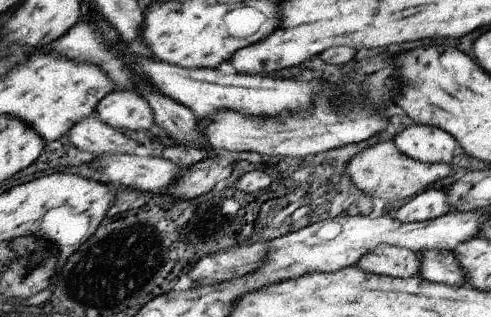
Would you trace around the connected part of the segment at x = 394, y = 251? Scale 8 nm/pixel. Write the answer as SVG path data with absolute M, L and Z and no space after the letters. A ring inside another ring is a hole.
M381 244L377 248L371 248L365 256L361 256L361 260L355 266L363 272L377 276L411 278L419 274L419 252Z

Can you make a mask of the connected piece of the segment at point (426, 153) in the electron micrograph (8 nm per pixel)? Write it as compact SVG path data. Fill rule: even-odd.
M409 126L393 138L395 146L409 158L425 164L451 164L455 140L433 126Z

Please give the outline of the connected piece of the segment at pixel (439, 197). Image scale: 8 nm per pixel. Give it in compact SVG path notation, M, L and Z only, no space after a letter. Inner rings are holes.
M425 188L421 194L413 196L407 204L397 208L397 212L391 214L391 218L403 224L417 224L417 222L437 220L451 212L453 208L447 202L447 192Z

